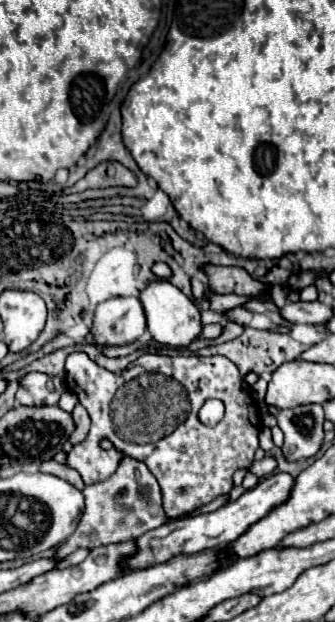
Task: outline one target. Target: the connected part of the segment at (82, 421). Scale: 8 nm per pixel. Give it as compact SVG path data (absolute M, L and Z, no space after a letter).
M81 403L75 405L71 415L73 415L73 421L75 421L75 429L69 435L69 443L77 445L79 441L83 441L83 437L87 437L87 429L89 429L91 421L89 421L89 415L87 415L87 411L85 411L85 407Z

